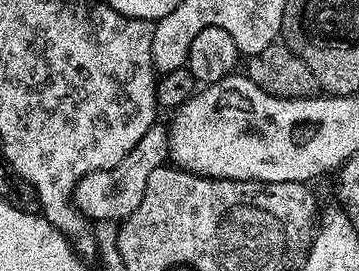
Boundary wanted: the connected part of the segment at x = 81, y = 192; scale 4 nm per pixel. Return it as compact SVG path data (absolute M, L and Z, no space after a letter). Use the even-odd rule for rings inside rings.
M159 123L151 125L149 131L141 135L141 143L137 143L137 147L133 147L133 151L129 151L129 155L125 155L121 163L108 169L93 171L80 179L75 188L73 203L88 222L122 223L129 215L133 215L133 211L137 211L137 207L141 207L141 199L145 199L145 191L149 183L149 174L157 171L157 167L161 167L169 157L168 130L164 126L162 129L161 125Z

